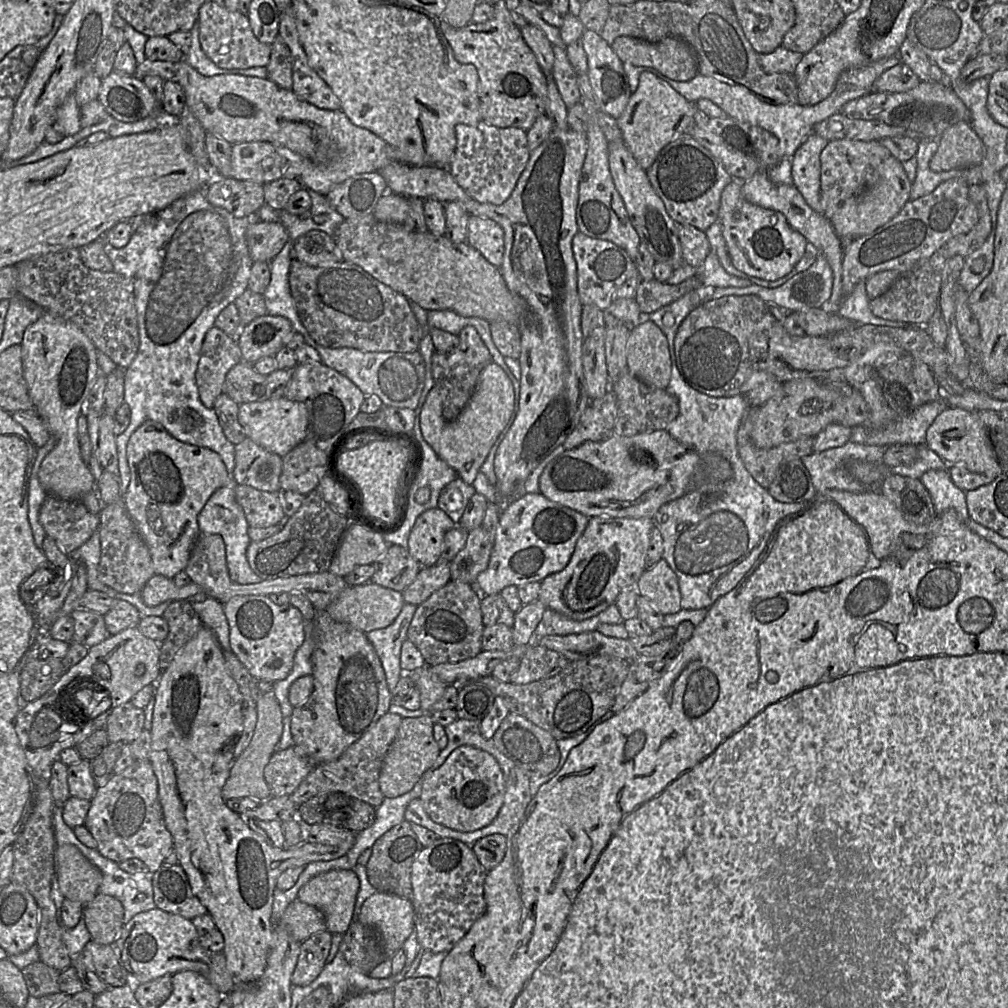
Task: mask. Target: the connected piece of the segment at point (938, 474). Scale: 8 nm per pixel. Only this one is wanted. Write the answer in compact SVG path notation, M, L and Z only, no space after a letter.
M929 470L920 478L933 501L937 515L954 510L959 519L967 525L970 519L966 492L952 482L947 470Z

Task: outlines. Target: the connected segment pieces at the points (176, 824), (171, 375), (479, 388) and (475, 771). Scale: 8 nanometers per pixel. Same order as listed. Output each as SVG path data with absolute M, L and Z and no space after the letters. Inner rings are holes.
M202 626L162 671L155 686L149 761L157 778L165 825L172 835L178 864L185 871L192 892L207 908L224 936L222 953L228 970L239 984L253 983L263 975L274 941L272 909L278 877L288 868L345 856L354 845L355 837L348 837L336 846L304 842L288 849L275 848L251 830L242 815L227 807L222 788L236 760L234 746L243 731L244 699L211 629Z
M200 189L197 191L194 191L184 197L181 197L179 199L177 199L176 201L174 201L171 205L169 205L168 207L166 207L163 210L160 210L159 212L157 212L156 214L153 215L153 220L151 222L145 223L142 226L140 226L139 228L137 228L131 238L130 241L128 242L128 244L122 248L113 248L113 247L108 247L106 253L109 257L109 259L111 260L112 264L113 264L113 271L116 273L119 273L121 275L124 275L127 278L130 278L133 281L134 284L134 295L135 295L135 308L136 308L136 312L137 312L137 321L138 321L138 330L139 330L139 347L138 347L138 351L137 354L134 358L134 360L132 361L132 363L127 367L126 370L126 374L125 374L125 381L124 381L124 402L130 407L131 410L131 417L130 417L130 423L128 425L128 427L126 428L126 430L117 435L116 436L116 445L117 445L117 454L118 454L118 468L119 468L119 459L121 459L121 457L124 457L124 451L123 451L123 443L127 440L128 436L131 435L132 432L134 432L134 429L137 429L140 425L142 425L145 421L147 420L152 420L152 421L156 421L158 423L160 423L169 433L171 436L173 436L175 439L184 442L184 443L188 443L191 445L195 445L195 446L200 446L200 447L206 447L209 448L213 451L215 451L216 453L218 453L221 457L221 459L223 460L227 471L232 474L234 466L235 466L235 445L233 443L231 443L225 436L223 429L219 423L218 417L216 412L214 411L213 408L207 408L206 406L204 406L204 404L201 402L200 397L199 397L199 392L198 392L198 387L196 384L196 379L195 379L195 374L196 374L196 370L197 370L197 366L198 366L198 362L200 359L200 351L201 351L201 347L203 344L203 340L204 337L206 335L206 333L208 332L209 329L211 329L212 327L214 327L215 324L215 320L217 318L217 316L220 314L220 312L227 307L230 303L233 303L236 301L236 299L238 297L240 297L248 288L248 281L249 281L249 277L251 274L251 267L253 264L253 260L250 257L250 253L249 253L249 249L248 249L248 245L247 245L247 241L246 241L246 232L248 227L254 222L254 221L260 221L258 219L257 214L254 215L249 215L246 217L242 217L242 218L237 218L235 217L233 214L231 214L230 212L228 212L227 210L220 208L220 207L216 207L214 205L212 205L211 203L208 202L208 200L205 198L205 189ZM190 411L196 411L199 415L200 415L200 420L196 419L196 416L194 416L194 414L191 414Z
M491 362L480 373L468 403L458 417L447 421L442 414L441 390L436 385L429 392L420 413L423 439L435 453L453 468L466 484L472 484L501 432L515 410L514 386L507 373Z
M463 745L454 749L437 769L428 769L421 778L421 801L424 810L436 823L471 832L489 825L504 802L505 780L497 760L488 752Z

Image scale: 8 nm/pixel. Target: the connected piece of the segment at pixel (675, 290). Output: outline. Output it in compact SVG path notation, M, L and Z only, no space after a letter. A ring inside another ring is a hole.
M699 269L696 274L679 284L668 285L658 280L643 280L640 282L635 300L642 314L651 314L662 307L678 300L683 295L702 285Z

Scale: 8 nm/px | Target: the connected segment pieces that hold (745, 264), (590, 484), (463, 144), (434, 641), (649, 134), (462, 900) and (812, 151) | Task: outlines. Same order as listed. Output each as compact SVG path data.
M733 178L723 189L716 222L721 227L726 250L733 266L745 274L764 280L788 275L805 253L808 241L792 229L785 216L747 202L741 192L742 181Z
M657 430L657 431L641 431L640 433L634 436L619 436L611 435L608 439L600 442L585 442L582 445L565 450L552 461L550 461L547 466L544 468L543 472L539 477L539 493L544 497L549 499L552 502L558 503L562 506L571 508L581 514L587 516L588 518L592 517L630 517L630 518L640 518L648 517L652 518L664 504L673 501L682 497L689 490L698 488L703 490L703 492L720 492L722 485L727 482L733 475L731 465L727 459L720 455L705 455L701 456L696 451L687 448L675 438L673 438L666 430Z
M480 122L476 125L455 126L456 148L447 169L472 199L481 203L500 205L513 192L524 171L531 150L527 132L515 127L499 128Z
M451 579L416 607L407 631L407 640L421 652L426 665L459 662L482 652L485 625L481 600L482 596L470 584Z
M644 71L623 113L617 118L617 124L627 148L641 168L647 170L664 146L688 132L697 112L695 103L688 101L655 74Z
M438 838L430 846L424 847L411 867L414 929L422 949L434 953L449 952L469 931L473 923L485 913L484 883L487 872L472 847L459 840Z
M812 134L790 158L793 185L807 204L821 215L824 210L821 204L820 154L828 143L828 140Z

